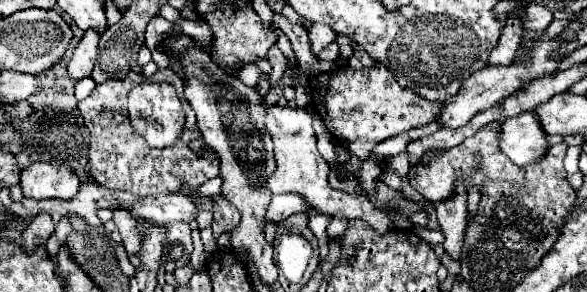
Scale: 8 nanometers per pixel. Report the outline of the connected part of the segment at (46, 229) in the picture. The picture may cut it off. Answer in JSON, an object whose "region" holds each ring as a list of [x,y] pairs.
{"region":[[[40,211],[34,219],[30,219],[26,229],[22,231],[22,247],[26,249],[26,253],[32,253],[38,245],[44,245],[52,233],[54,233],[54,221],[50,213]]]}

